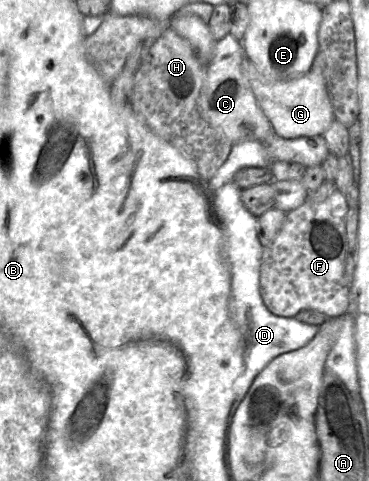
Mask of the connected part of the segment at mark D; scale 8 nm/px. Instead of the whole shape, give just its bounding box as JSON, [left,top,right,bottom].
[208,140,320,404]

